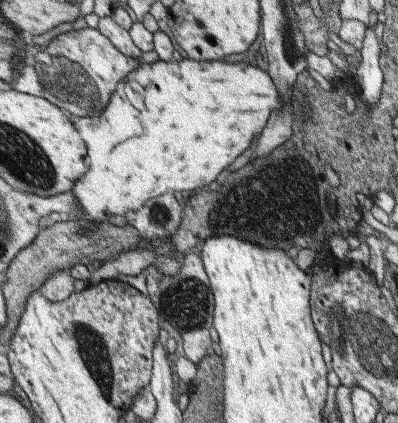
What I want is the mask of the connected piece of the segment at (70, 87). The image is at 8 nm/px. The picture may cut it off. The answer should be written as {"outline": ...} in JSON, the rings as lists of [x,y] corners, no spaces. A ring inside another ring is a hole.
{"outline":[[[99,29],[61,33],[47,48],[35,51],[38,76],[42,92],[31,92],[65,104],[73,116],[92,116],[92,112],[105,112],[120,84],[141,65],[141,58],[127,56],[108,36]]]}

